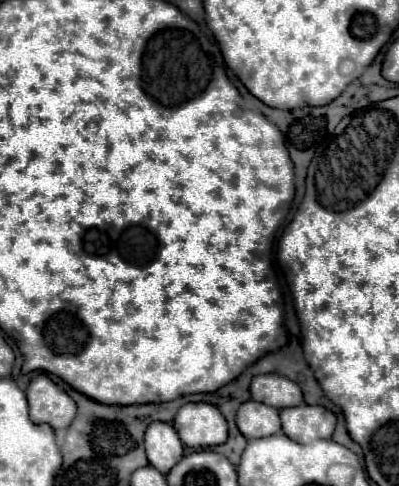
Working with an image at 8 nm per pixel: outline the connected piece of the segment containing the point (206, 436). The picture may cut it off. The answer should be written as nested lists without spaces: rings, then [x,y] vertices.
[[[189,402],[179,408],[173,426],[181,442],[189,448],[209,448],[227,440],[227,422],[217,406]]]

